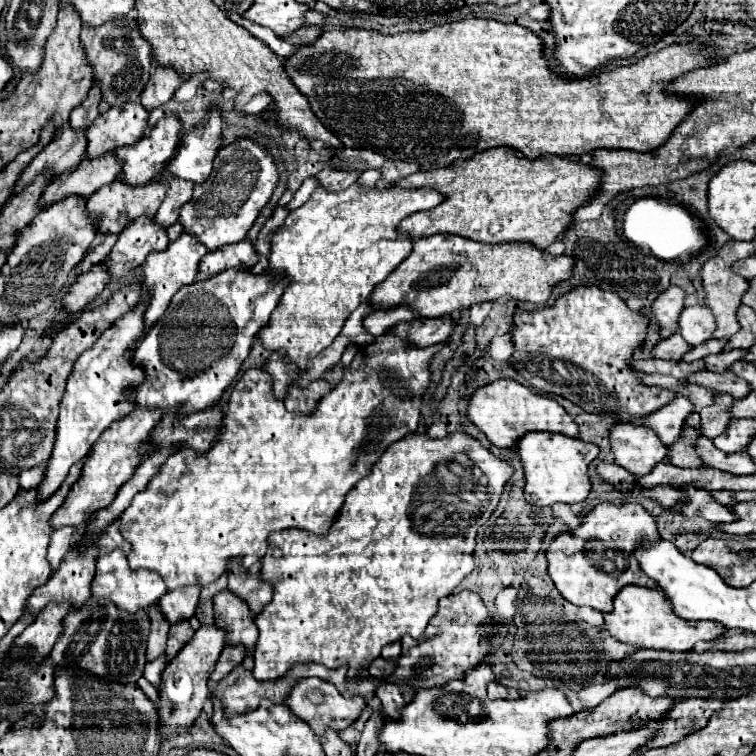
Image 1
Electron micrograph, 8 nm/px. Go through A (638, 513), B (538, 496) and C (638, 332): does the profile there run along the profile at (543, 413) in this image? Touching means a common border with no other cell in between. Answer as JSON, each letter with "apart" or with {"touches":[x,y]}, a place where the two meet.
{"A":"apart","B":{"touches":[546,431]},"C":{"touches":[537,391]}}

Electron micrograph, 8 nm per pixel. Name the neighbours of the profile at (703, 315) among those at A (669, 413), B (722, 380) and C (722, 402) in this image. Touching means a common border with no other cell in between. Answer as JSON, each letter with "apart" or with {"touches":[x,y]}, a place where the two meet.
{"A":"apart","B":"apart","C":"apart"}

